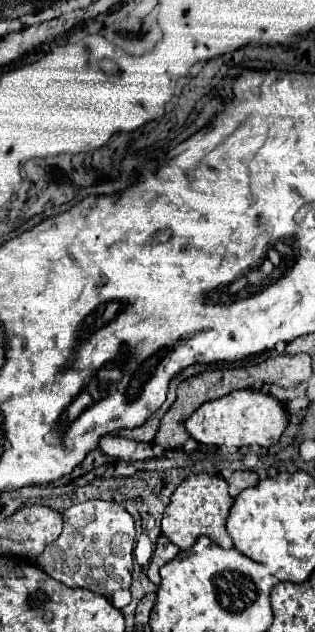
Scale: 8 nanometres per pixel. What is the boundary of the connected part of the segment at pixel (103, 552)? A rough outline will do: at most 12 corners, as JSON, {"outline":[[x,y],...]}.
{"outline":[[112,501],[64,513],[34,563],[110,597],[132,583],[134,519]]}

